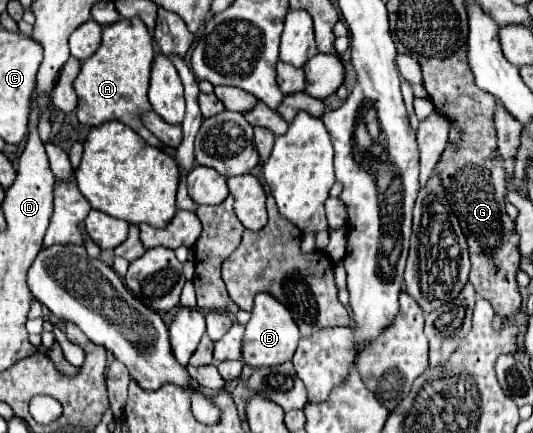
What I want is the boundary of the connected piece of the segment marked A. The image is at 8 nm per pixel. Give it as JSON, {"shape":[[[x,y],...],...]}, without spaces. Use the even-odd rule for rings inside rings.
{"shape":[[[121,18],[111,26],[105,26],[99,50],[81,64],[81,72],[73,84],[79,96],[77,120],[85,126],[99,126],[107,120],[119,120],[137,130],[141,136],[147,134],[139,116],[151,110],[151,104],[147,100],[147,88],[153,58],[153,38],[139,18]]]}

